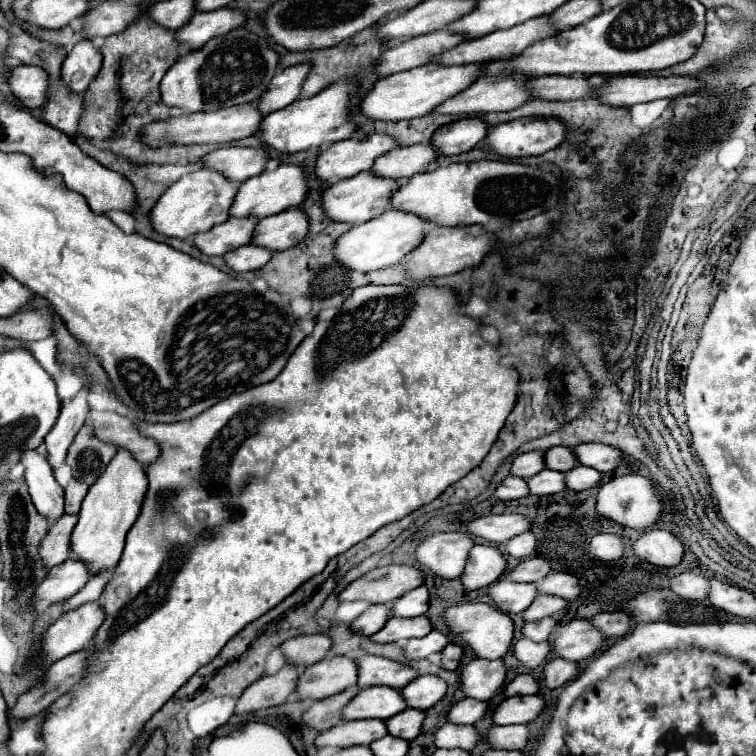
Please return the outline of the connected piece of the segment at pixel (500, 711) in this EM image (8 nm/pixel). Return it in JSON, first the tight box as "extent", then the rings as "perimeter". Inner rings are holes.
{"extent":[493,695,543,725],"perimeter":[[[539,695],[529,697],[509,697],[499,703],[493,713],[493,725],[515,725],[515,723],[529,723],[533,721],[541,709],[543,699]]]}

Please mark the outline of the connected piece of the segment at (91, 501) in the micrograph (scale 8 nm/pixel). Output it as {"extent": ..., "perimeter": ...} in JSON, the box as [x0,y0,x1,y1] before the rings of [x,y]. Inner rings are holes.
{"extent":[71,449,147,577],"perimeter":[[[119,449],[105,473],[89,487],[89,493],[81,505],[79,521],[71,535],[71,553],[75,561],[83,561],[89,569],[89,577],[115,569],[125,547],[125,535],[135,523],[143,495],[147,491],[145,467],[131,457],[131,453]]]}

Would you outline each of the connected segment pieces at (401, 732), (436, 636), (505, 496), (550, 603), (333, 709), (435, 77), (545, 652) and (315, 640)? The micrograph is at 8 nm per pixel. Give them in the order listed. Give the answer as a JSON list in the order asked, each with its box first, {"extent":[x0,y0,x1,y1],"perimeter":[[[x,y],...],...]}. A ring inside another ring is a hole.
[{"extent":[385,709,423,741],"perimeter":[[[405,709],[403,713],[397,713],[395,717],[389,717],[385,721],[387,733],[393,737],[401,737],[405,741],[415,739],[421,733],[421,723],[423,723],[423,711],[417,709]]]},{"extent":[403,631,449,659],"perimeter":[[[431,631],[429,635],[421,639],[409,639],[403,647],[403,653],[407,659],[425,659],[431,653],[437,653],[443,649],[443,645],[449,643],[449,637],[439,631]]]},{"extent":[493,475,527,501],"perimeter":[[[513,475],[505,477],[505,479],[497,485],[497,489],[495,489],[495,493],[493,493],[493,497],[499,499],[499,501],[521,499],[521,497],[525,497],[525,495],[527,495],[527,481],[521,479],[521,477],[513,477]]]},{"extent":[521,595,567,621],"perimeter":[[[537,595],[535,601],[521,613],[521,617],[525,621],[539,621],[543,617],[551,617],[555,613],[559,613],[561,609],[567,607],[567,601],[563,601],[561,597],[551,597],[551,595]]]},{"extent":[301,687,359,731],"perimeter":[[[351,687],[343,693],[337,693],[333,697],[311,703],[307,707],[307,711],[303,713],[301,721],[307,727],[317,729],[317,731],[327,731],[327,729],[339,725],[343,721],[341,719],[341,709],[343,709],[343,705],[347,705],[347,701],[351,701],[351,697],[355,697],[355,693],[359,693],[359,687]]]},{"extent":[359,63,475,121],"perimeter":[[[427,63],[423,67],[415,67],[379,79],[373,89],[363,97],[359,111],[373,121],[403,121],[423,117],[445,99],[455,97],[455,93],[461,93],[461,89],[471,85],[471,81],[475,81],[475,65],[453,65],[443,69],[441,65]]]},{"extent":[513,637,551,669],"perimeter":[[[521,637],[515,645],[513,645],[513,655],[517,657],[519,665],[527,667],[527,669],[533,669],[533,667],[539,667],[543,665],[549,655],[551,655],[551,647],[549,643],[535,643],[531,639],[525,639]]]},{"extent":[281,635,331,667],"perimeter":[[[299,635],[281,645],[287,663],[295,667],[309,667],[321,661],[329,649],[331,639],[327,635]]]}]

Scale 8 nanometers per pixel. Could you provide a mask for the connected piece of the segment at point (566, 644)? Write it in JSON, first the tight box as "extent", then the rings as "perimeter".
{"extent":[553,619,603,661],"perimeter":[[[573,619],[557,627],[557,633],[553,637],[553,653],[555,657],[567,661],[583,661],[601,649],[603,639],[603,633],[599,633],[591,621]]]}

